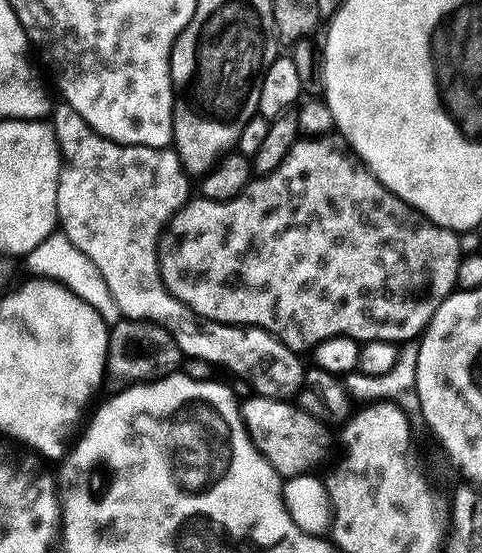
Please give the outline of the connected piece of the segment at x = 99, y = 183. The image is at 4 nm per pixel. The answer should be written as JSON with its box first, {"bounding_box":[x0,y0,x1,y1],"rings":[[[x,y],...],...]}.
{"bounding_box":[50,105,304,399],"rings":[[[67,105],[57,106],[51,112],[50,126],[56,134],[56,144],[60,147],[62,160],[56,194],[59,230],[70,241],[74,241],[74,245],[78,245],[78,249],[82,249],[82,253],[86,253],[90,261],[94,261],[98,273],[102,273],[102,281],[106,281],[106,286],[110,289],[110,297],[118,301],[121,316],[125,319],[143,319],[165,327],[180,347],[181,356],[188,358],[189,355],[192,359],[225,367],[230,374],[245,379],[253,387],[251,390],[255,394],[271,399],[295,396],[304,383],[304,367],[300,364],[301,356],[297,352],[282,345],[282,341],[260,327],[215,323],[203,319],[201,315],[195,315],[185,303],[169,293],[162,281],[160,237],[170,220],[183,209],[190,198],[190,175],[185,171],[184,162],[175,150],[168,147],[134,147],[126,143],[115,143],[113,139],[104,139]]]}

